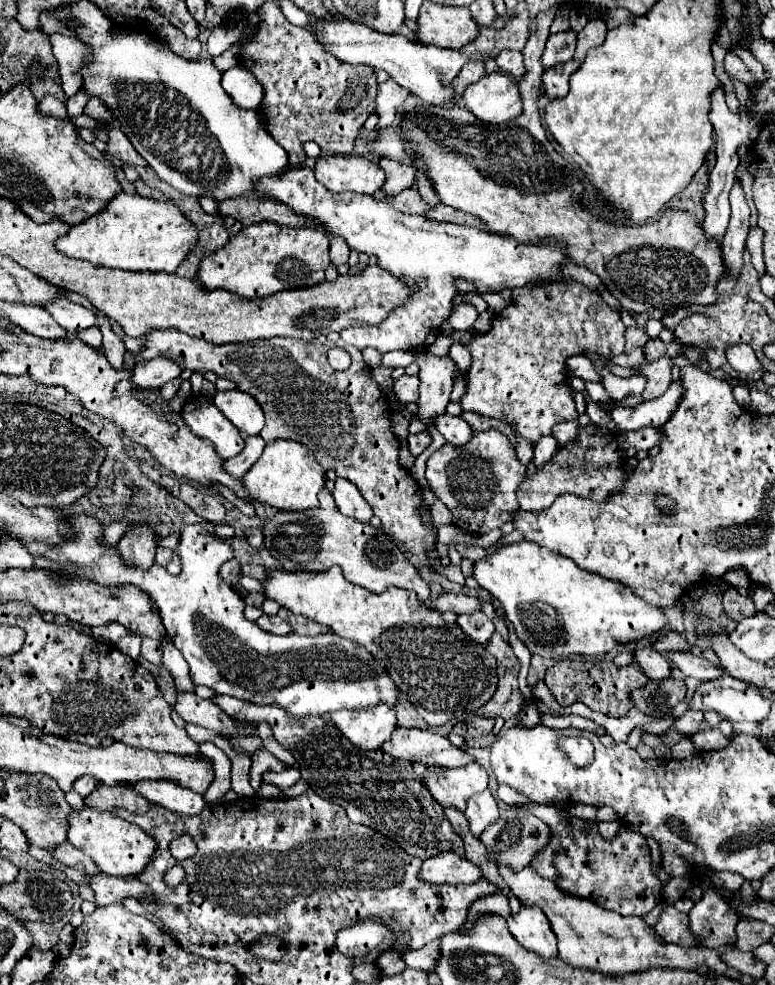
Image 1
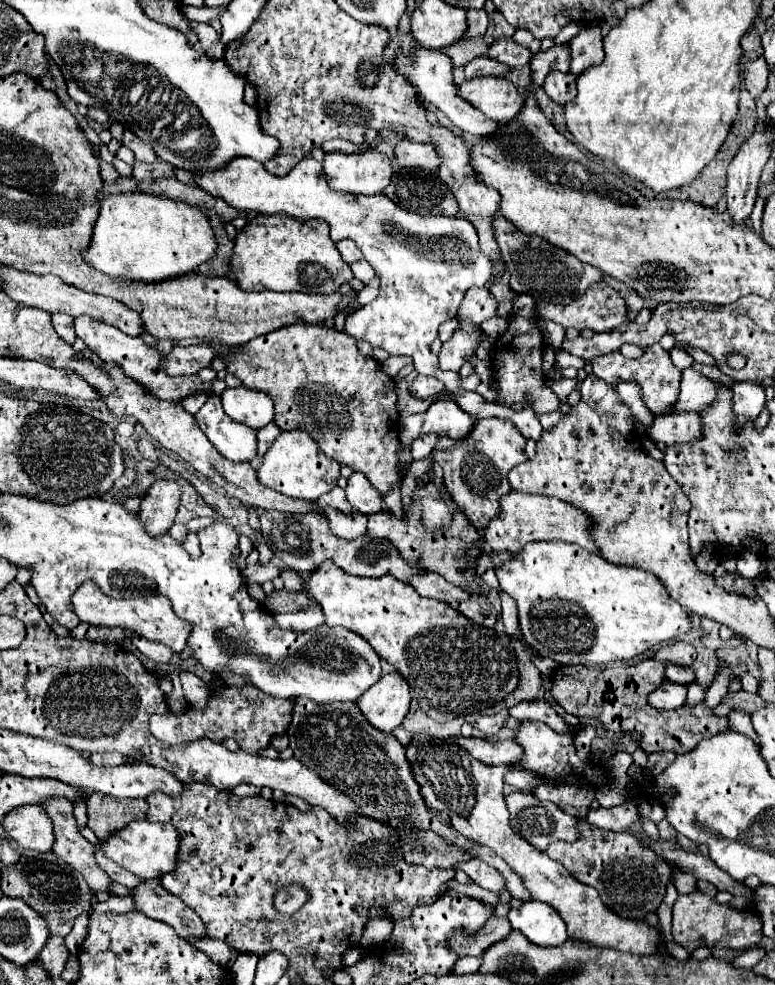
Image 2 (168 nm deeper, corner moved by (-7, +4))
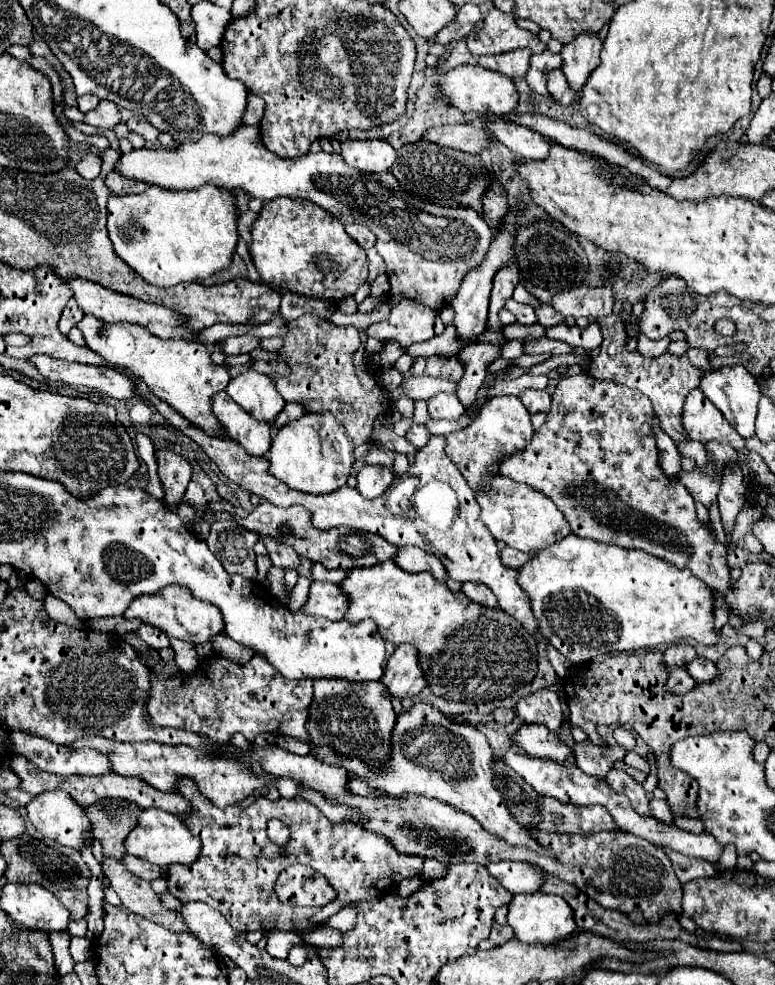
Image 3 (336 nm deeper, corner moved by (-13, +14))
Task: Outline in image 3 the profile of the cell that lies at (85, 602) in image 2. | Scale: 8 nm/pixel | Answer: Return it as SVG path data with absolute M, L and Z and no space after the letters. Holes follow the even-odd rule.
M178 585L164 587L160 593L136 597L130 603L130 607L124 611L124 617L140 619L142 623L164 631L170 639L184 639L190 643L208 643L208 639L216 633L222 633L222 627L224 627L222 615L214 605L192 597L192 593L188 589L178 587Z

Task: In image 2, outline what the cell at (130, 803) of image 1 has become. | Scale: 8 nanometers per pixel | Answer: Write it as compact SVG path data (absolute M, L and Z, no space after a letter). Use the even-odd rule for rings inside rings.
M92 793L86 801L88 807L88 827L96 833L98 841L106 841L114 831L124 829L130 821L144 819L146 817L146 803L144 799L110 799L108 795L102 793Z

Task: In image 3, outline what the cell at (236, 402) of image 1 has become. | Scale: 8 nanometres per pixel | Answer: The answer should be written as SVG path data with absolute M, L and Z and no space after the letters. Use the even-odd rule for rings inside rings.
M246 371L230 379L226 393L252 417L260 421L274 421L274 417L284 409L284 399L276 391L268 375L256 371Z

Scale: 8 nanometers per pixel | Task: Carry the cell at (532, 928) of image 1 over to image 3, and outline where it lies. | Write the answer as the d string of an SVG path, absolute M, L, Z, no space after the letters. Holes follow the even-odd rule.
M546 893L514 895L514 899L510 901L508 925L512 925L516 939L524 943L542 943L542 945L550 945L554 939L562 939L576 929L572 907L562 897L546 895Z

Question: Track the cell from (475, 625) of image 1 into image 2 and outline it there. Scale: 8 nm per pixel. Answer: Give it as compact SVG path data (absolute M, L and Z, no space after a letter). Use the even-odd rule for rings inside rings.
M472 595L468 601L462 601L460 613L474 623L482 623L484 627L496 625L496 609L492 607L492 603L486 601L484 595Z

